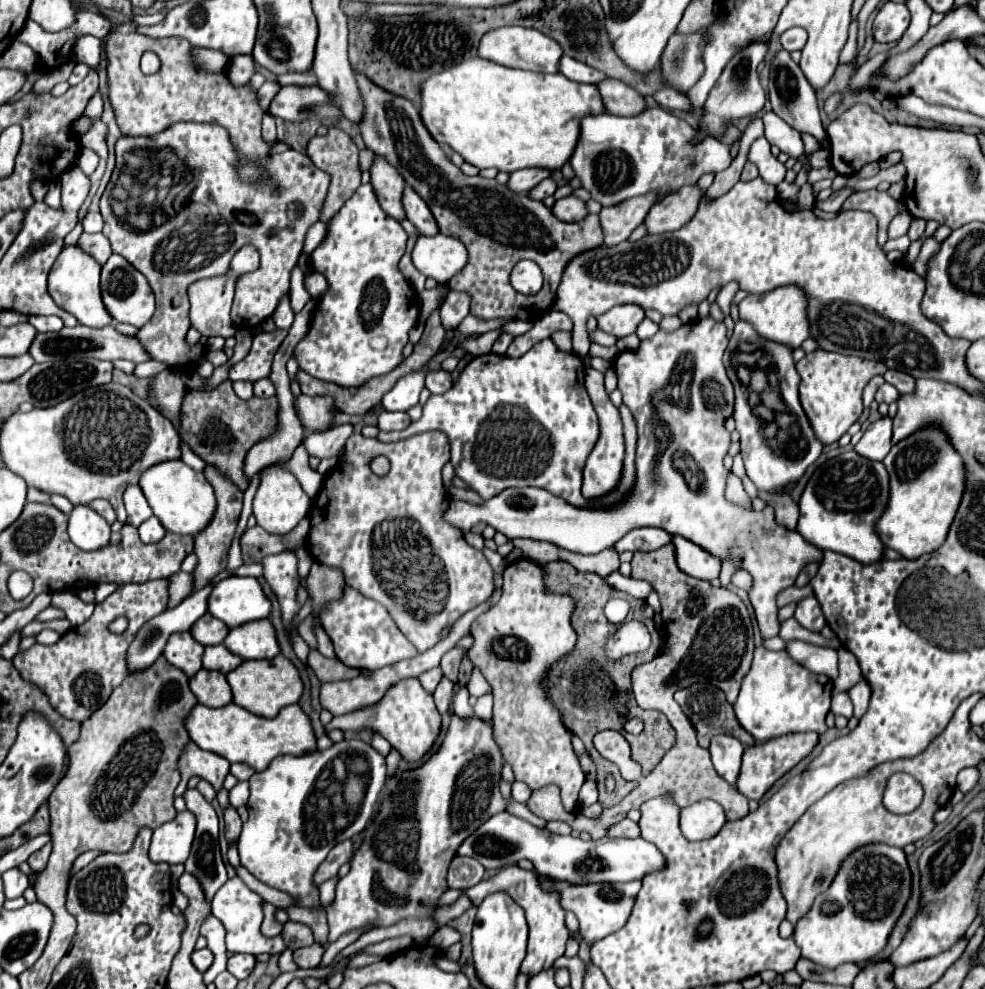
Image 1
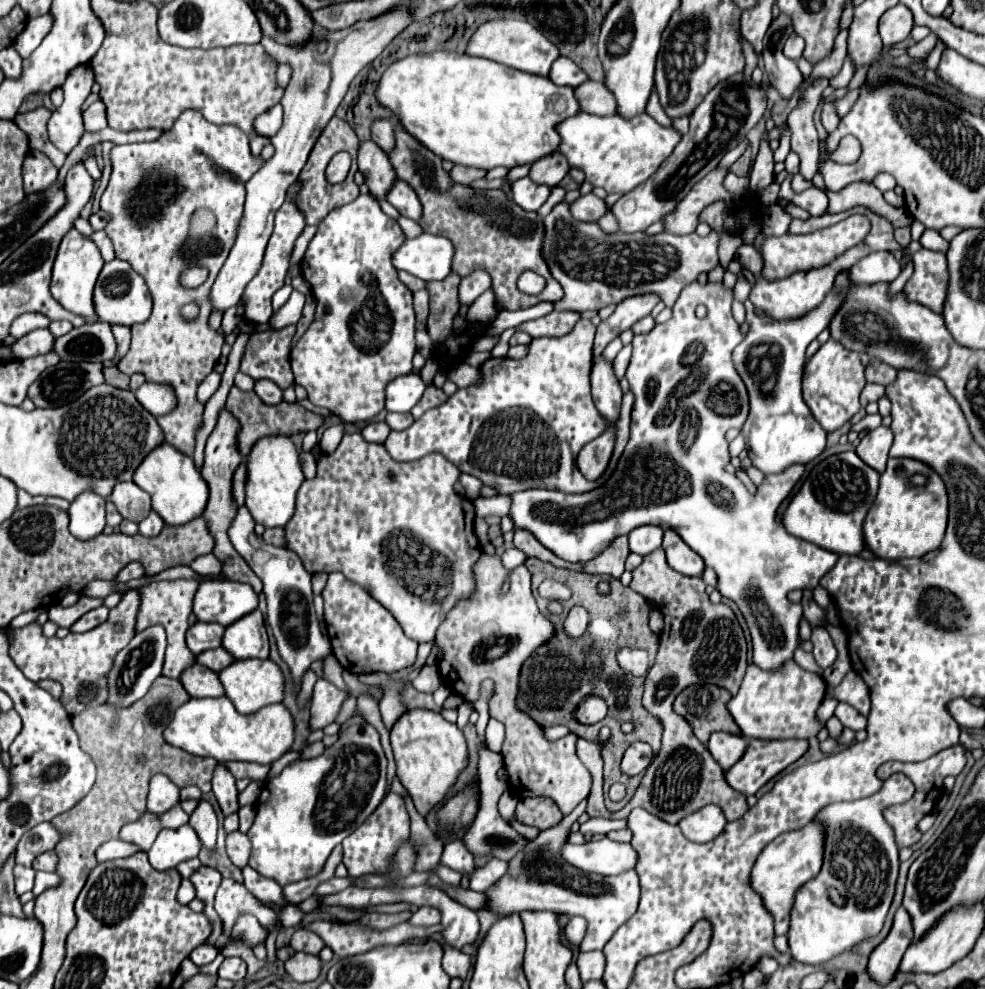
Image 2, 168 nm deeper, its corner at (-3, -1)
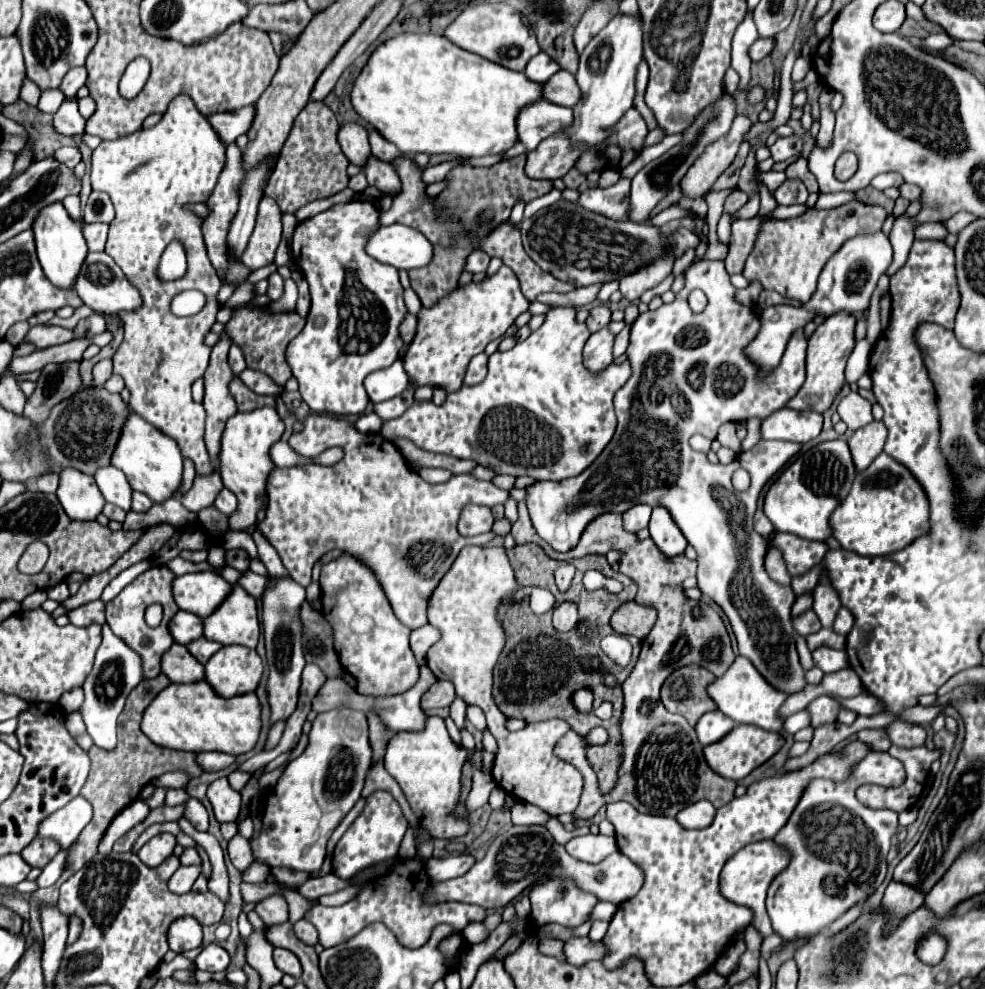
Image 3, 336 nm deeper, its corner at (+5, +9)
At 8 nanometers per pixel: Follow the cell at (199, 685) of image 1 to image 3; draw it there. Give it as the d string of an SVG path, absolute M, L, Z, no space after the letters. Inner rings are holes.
M172 644L172 648L162 658L162 672L180 684L192 684L206 678L204 666L192 658L192 654L182 644Z

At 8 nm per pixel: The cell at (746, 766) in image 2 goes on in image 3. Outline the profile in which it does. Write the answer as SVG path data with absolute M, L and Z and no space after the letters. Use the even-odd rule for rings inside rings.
M736 726L730 734L726 734L726 738L722 738L716 744L710 744L704 748L704 758L708 762L708 766L728 778L728 780L742 780L746 778L754 768L758 768L760 764L764 764L768 758L772 758L780 748L784 746L784 738L776 732L766 732L762 728L756 726Z

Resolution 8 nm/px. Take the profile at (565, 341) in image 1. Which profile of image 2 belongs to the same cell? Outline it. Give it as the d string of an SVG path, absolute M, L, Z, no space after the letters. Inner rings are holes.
M552 310L550 314L532 320L532 322L524 322L522 326L518 326L518 330L524 330L528 334L536 336L564 336L568 334L574 324L580 320L582 314L578 312L570 312L570 310Z

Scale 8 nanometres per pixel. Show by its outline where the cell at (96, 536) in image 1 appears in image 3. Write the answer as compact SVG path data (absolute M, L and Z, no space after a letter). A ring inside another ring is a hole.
M72 468L60 472L56 496L72 520L96 520L106 504L94 478Z

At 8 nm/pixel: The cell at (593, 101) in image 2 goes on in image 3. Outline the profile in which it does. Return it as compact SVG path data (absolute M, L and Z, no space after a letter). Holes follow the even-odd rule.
M560 70L556 76L552 76L546 84L544 84L544 98L560 104L560 106L576 106L576 102L580 102L580 86L574 78L574 74L568 74L566 70Z

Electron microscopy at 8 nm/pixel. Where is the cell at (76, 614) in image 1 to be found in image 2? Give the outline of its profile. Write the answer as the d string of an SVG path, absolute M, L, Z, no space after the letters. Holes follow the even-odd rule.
M100 606L100 608L96 608L96 610L92 610L92 612L86 612L70 630L72 630L72 632L86 632L86 630L92 630L92 628L100 626L102 622L106 622L108 612L110 612L110 610L108 610L106 606Z

